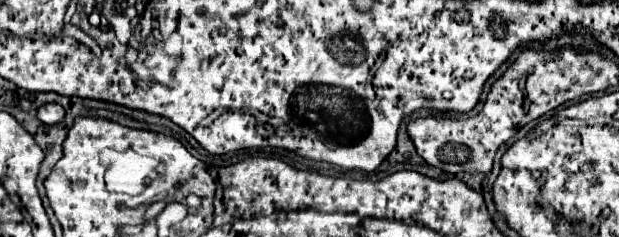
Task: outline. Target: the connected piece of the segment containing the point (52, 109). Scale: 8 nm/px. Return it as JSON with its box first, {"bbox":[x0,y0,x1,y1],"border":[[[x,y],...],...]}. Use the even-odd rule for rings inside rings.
{"bbox":[38,104,64,124],"border":[[[44,104],[38,108],[38,118],[44,124],[58,124],[64,118],[64,108],[60,104]]]}

